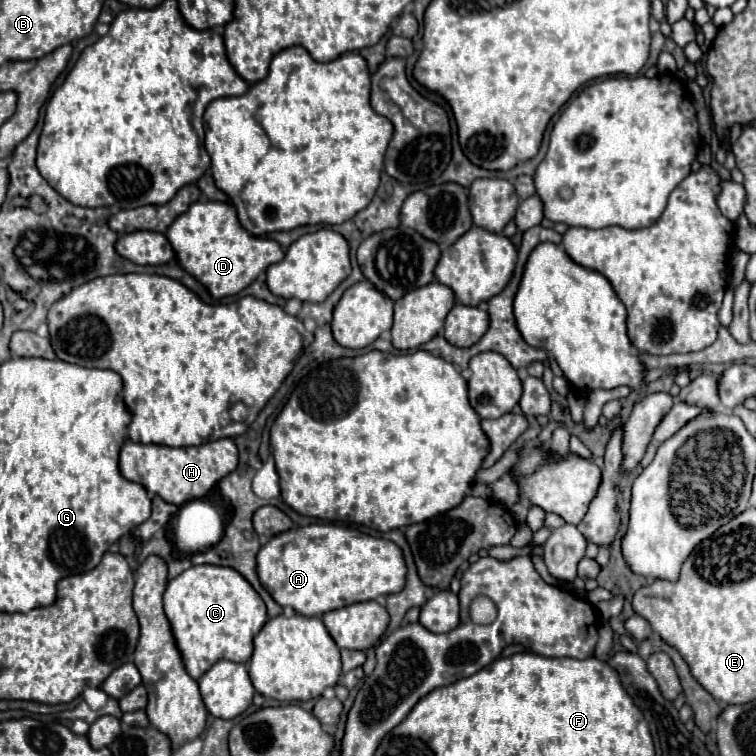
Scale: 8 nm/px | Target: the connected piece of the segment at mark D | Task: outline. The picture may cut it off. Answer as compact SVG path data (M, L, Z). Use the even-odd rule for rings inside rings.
M194 202L166 232L182 268L200 280L214 298L234 296L256 280L270 264L284 258L282 246L272 238L252 236L236 216L236 208L226 202Z

